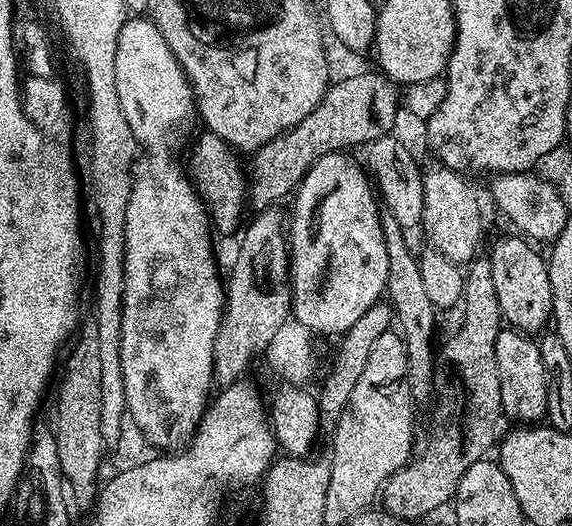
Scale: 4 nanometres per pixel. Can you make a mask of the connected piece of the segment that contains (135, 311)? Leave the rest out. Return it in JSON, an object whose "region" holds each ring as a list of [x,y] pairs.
{"region":[[[128,17],[121,29],[121,37],[117,37],[117,98],[121,101],[121,113],[125,113],[125,121],[129,121],[129,129],[133,129],[136,144],[147,152],[142,152],[141,162],[134,168],[129,193],[129,209],[125,209],[125,297],[121,313],[121,373],[125,377],[125,405],[127,415],[133,427],[143,434],[148,444],[159,447],[155,449],[179,449],[194,435],[207,410],[209,396],[212,394],[213,376],[213,345],[219,332],[219,324],[223,322],[223,305],[225,302],[225,283],[218,279],[219,271],[215,268],[215,259],[211,256],[211,235],[207,206],[199,198],[199,192],[191,181],[182,162],[175,163],[175,134],[192,118],[196,118],[195,94],[191,92],[191,82],[181,69],[177,57],[169,49],[165,37],[150,19]]]}

